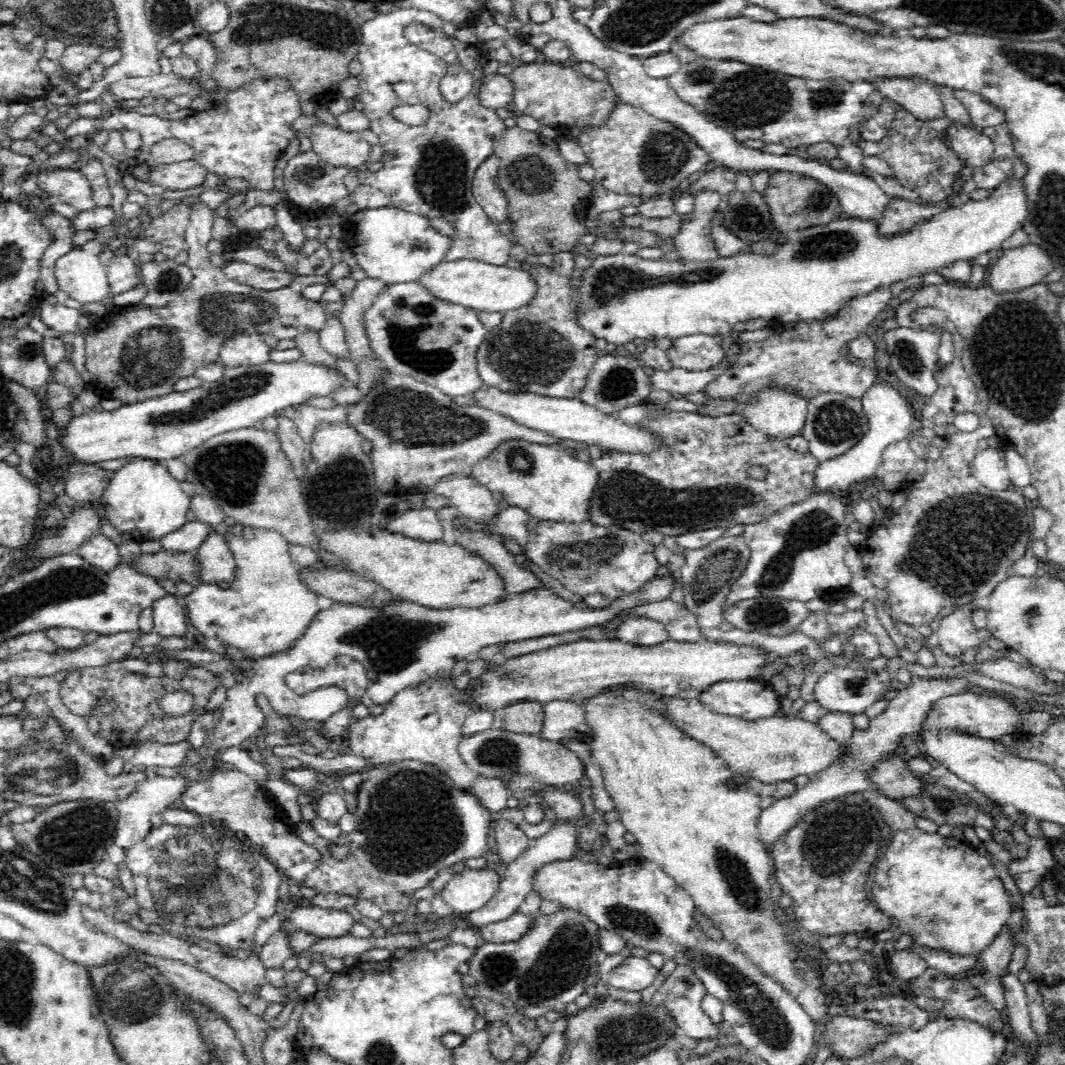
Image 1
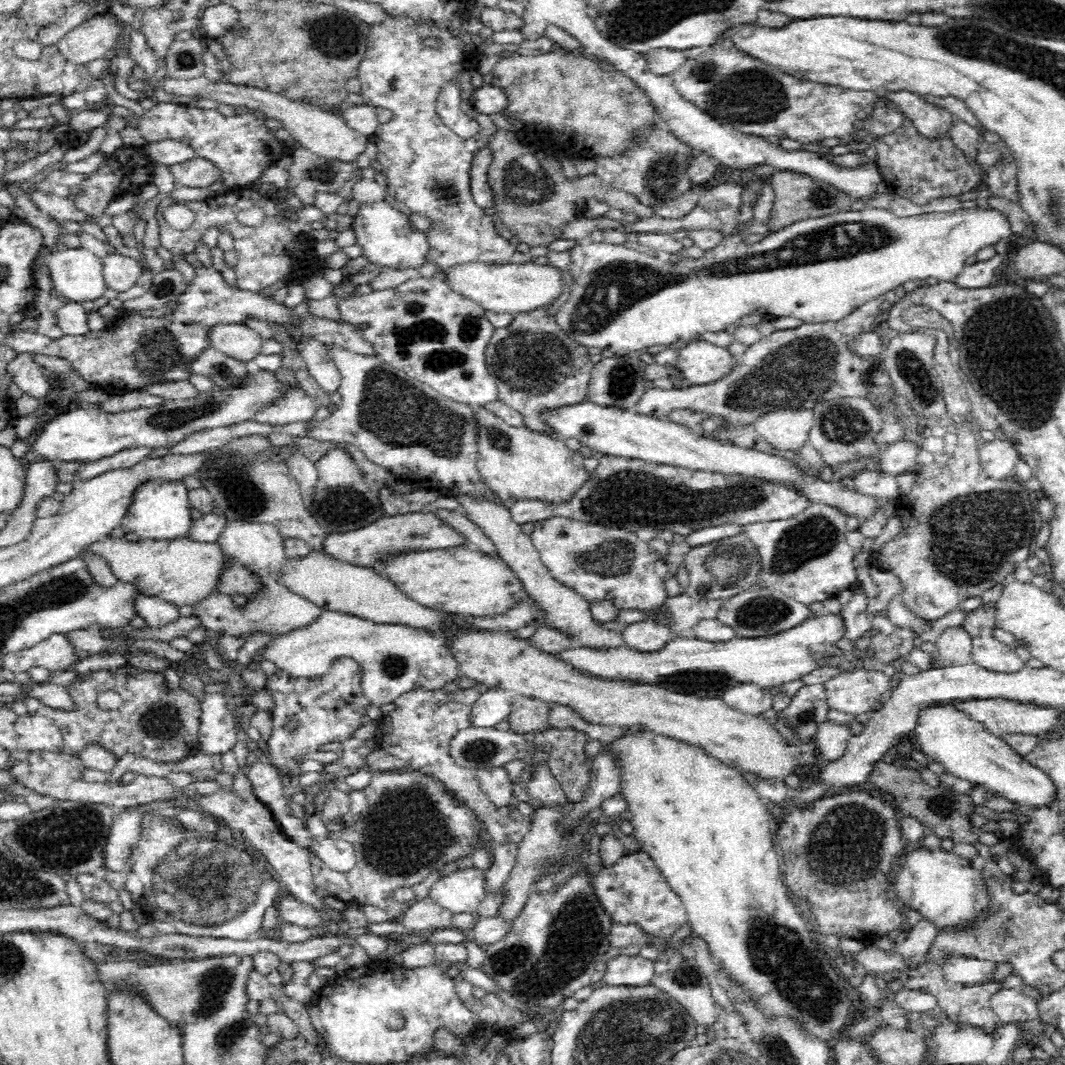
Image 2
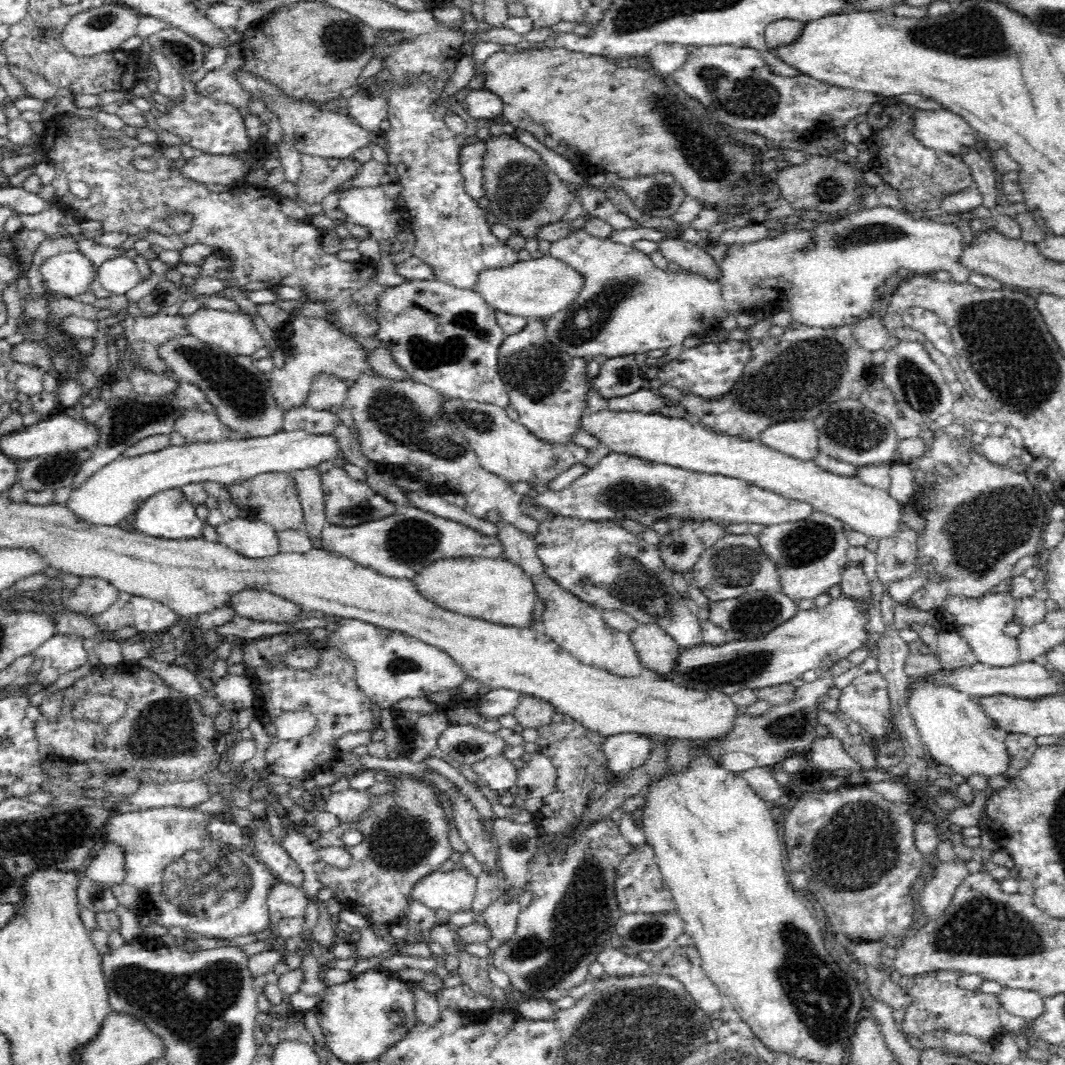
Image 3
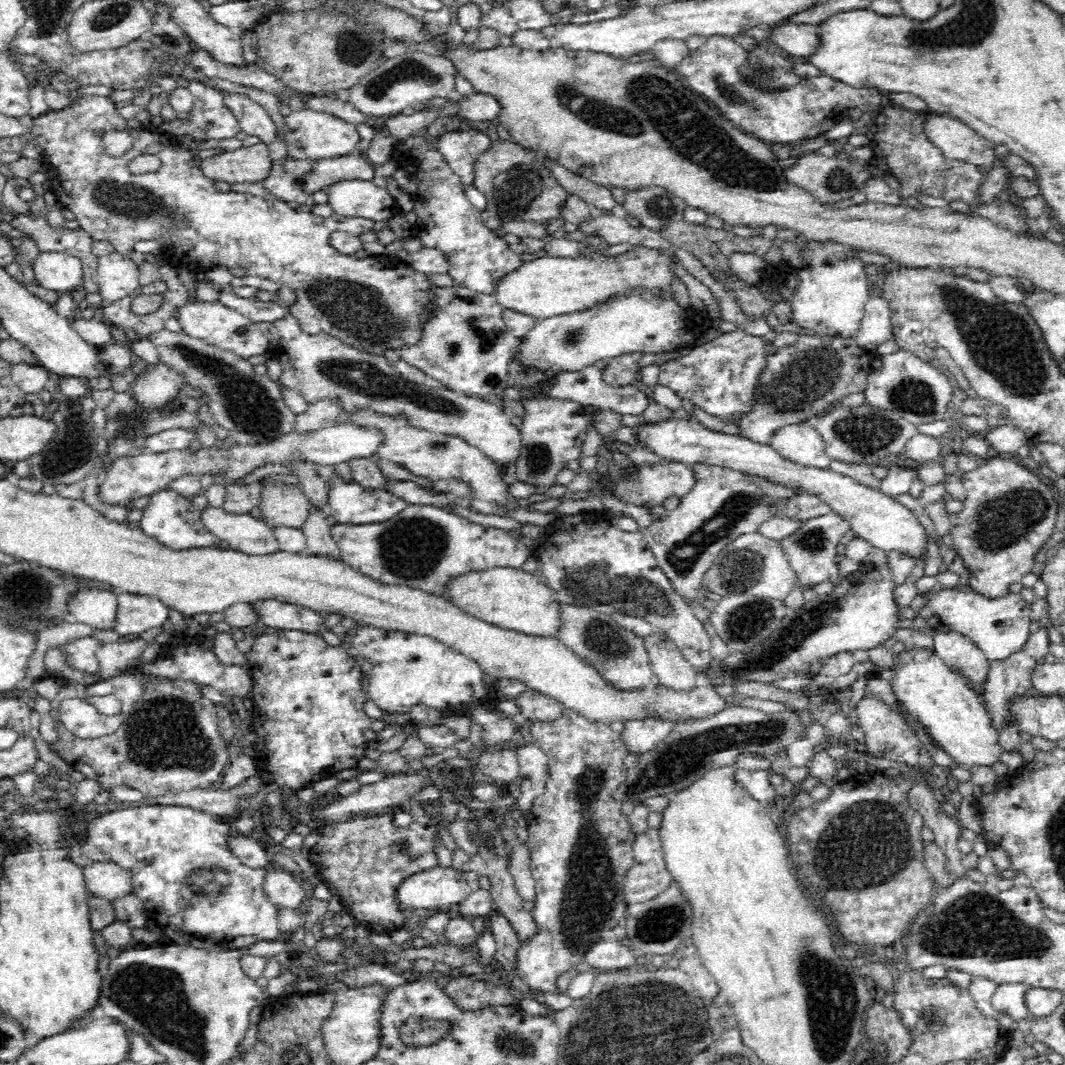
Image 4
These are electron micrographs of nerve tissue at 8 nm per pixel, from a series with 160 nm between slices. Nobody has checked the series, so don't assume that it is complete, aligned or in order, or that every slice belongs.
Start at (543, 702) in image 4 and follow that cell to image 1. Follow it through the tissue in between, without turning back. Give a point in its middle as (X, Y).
(519, 718)

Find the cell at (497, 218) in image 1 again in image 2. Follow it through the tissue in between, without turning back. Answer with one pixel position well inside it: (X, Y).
(483, 195)

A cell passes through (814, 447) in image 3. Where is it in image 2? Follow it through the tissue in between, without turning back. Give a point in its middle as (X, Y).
(784, 428)

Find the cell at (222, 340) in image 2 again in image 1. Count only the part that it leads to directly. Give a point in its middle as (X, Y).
(241, 351)

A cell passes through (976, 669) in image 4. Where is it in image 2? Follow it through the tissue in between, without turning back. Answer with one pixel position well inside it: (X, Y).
(955, 645)

